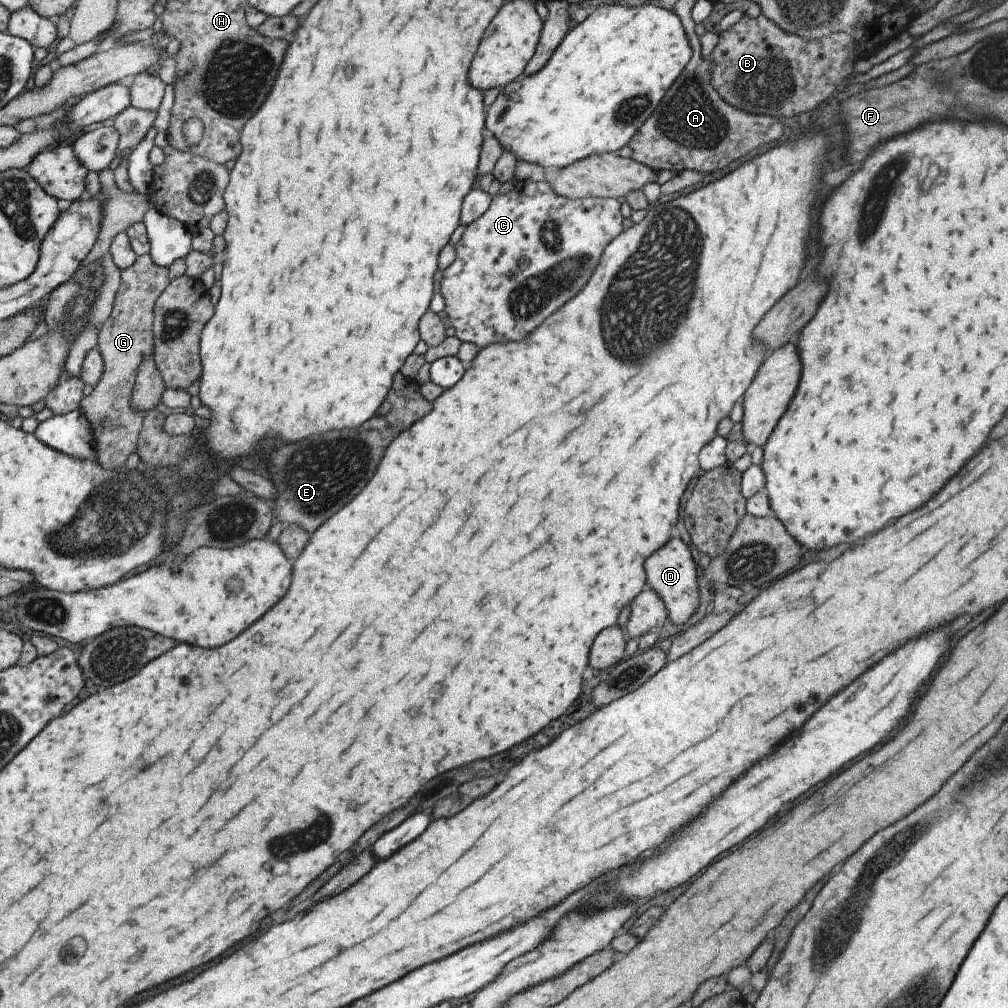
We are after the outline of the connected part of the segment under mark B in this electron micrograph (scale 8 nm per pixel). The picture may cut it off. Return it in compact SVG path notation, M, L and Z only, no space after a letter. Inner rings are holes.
M763 15L742 18L729 29L717 34L718 42L710 52L712 62L710 74L711 86L719 96L731 106L751 114L764 114L791 118L799 112L807 112L815 108L821 100L825 100L837 84L851 72L849 52L853 48L853 40L845 33L833 33L818 41L804 41L797 35L783 32L774 22Z

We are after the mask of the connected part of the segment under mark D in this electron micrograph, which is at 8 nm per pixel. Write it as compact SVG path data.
M669 537L660 549L645 558L643 568L646 574L646 586L653 589L664 602L671 620L670 629L680 630L681 625L695 612L699 604L697 565L693 563L687 546L680 538Z

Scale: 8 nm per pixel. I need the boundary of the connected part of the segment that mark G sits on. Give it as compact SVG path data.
M149 254L136 257L136 261L127 268L118 272L120 285L114 296L114 305L111 314L99 328L96 346L102 358L102 373L88 396L83 396L78 408L89 421L94 442L96 462L104 469L116 469L123 465L127 456L136 450L136 442L142 427L142 411L135 411L130 406L130 394L138 366L149 354L152 356L154 338L152 333L153 309L156 298L169 284L168 267L156 265Z

